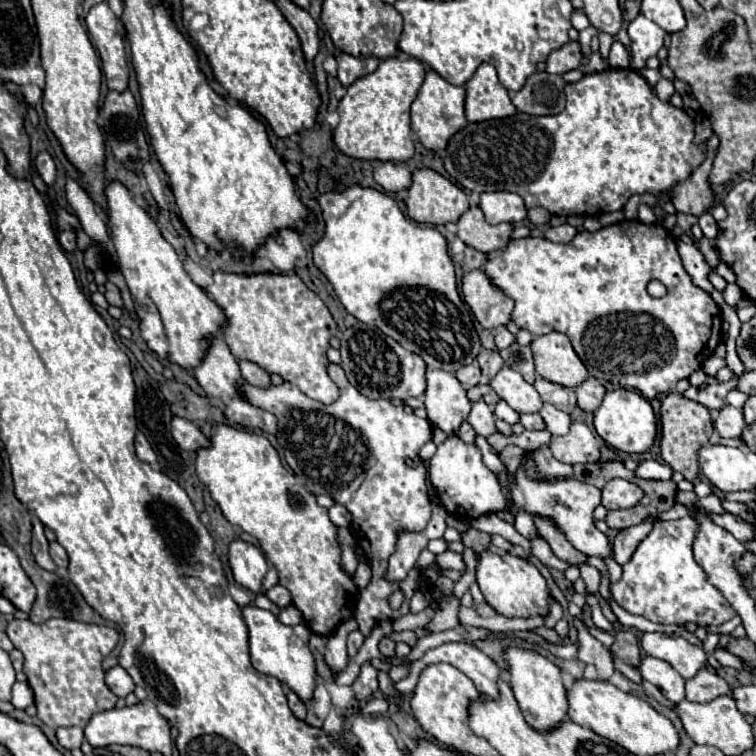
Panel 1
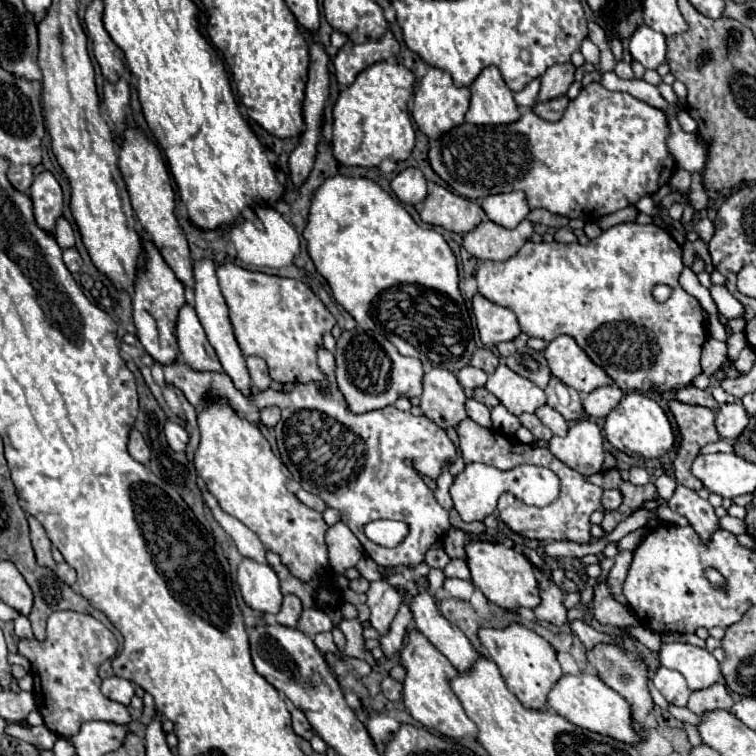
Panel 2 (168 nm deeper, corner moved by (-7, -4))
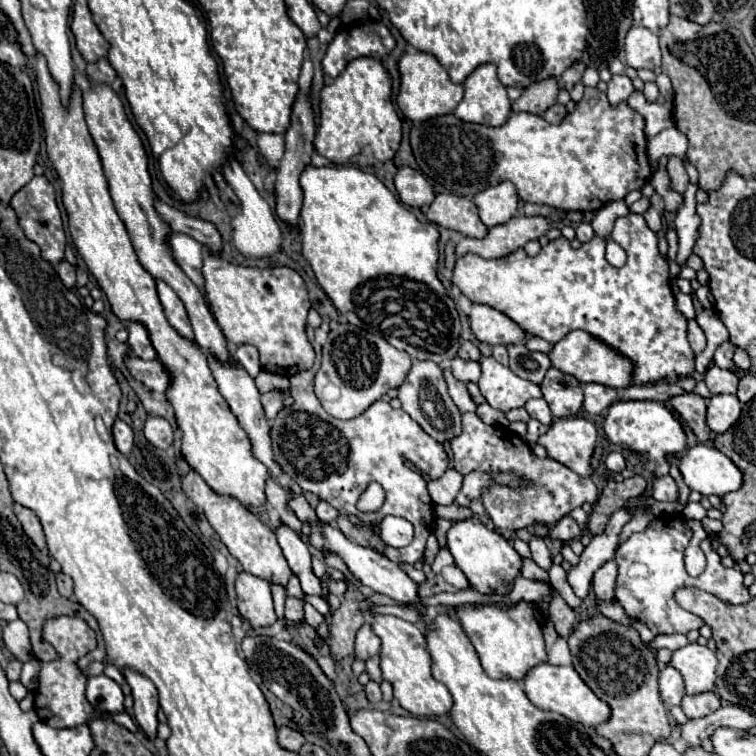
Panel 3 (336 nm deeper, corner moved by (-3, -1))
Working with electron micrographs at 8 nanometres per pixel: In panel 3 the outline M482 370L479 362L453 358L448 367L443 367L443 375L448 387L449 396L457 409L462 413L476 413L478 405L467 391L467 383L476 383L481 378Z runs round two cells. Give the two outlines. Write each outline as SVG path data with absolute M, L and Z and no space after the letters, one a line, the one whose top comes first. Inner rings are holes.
M453 358L448 362L448 368L451 369L453 377L460 382L476 383L481 378L482 370L479 362L472 360L463 360L463 358Z
M443 367L443 375L448 387L449 396L453 399L457 409L462 413L476 413L478 405L475 404L473 398L467 391L467 385L453 377L451 369Z

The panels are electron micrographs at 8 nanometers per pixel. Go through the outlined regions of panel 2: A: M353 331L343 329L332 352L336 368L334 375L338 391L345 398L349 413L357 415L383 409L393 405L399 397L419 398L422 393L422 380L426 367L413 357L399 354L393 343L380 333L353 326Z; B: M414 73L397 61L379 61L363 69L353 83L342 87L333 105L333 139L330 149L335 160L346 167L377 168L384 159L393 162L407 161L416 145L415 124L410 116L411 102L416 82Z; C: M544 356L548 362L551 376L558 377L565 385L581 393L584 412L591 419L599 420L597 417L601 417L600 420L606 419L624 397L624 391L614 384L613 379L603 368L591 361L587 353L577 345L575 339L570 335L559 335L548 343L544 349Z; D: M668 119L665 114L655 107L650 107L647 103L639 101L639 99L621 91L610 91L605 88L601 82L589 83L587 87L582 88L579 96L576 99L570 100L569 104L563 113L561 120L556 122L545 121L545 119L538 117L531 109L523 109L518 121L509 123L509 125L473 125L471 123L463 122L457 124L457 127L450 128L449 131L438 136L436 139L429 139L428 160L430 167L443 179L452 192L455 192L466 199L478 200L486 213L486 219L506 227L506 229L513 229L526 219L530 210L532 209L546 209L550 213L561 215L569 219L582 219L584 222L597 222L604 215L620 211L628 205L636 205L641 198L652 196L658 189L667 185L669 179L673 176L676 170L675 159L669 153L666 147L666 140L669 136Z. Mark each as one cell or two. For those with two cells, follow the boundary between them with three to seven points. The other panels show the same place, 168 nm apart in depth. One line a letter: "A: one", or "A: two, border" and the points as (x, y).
A: one
B: one
C: two, border (614, 384), (597, 386), (582, 395)
D: two, border (480, 201), (488, 194), (521, 189), (524, 192), (525, 201), (530, 209)

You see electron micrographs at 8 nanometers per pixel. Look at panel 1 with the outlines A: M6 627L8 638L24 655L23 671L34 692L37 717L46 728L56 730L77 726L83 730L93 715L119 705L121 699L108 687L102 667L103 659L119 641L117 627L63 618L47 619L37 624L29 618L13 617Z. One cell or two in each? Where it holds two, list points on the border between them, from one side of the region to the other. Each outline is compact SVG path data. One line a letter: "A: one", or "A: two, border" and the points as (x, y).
A: one

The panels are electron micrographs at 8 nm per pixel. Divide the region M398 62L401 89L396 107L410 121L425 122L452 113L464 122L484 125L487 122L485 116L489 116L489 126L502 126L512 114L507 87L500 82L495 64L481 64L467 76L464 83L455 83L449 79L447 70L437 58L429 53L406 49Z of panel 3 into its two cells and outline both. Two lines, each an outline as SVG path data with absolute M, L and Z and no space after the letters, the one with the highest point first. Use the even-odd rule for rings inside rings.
M406 49L398 62L401 89L396 98L396 107L410 121L425 122L434 117L446 116L446 114L453 113L463 100L463 83L452 82L447 70L439 64L435 56L426 52Z
M481 64L463 83L464 96L452 114L464 122L502 126L512 114L507 87L500 82L495 64Z

